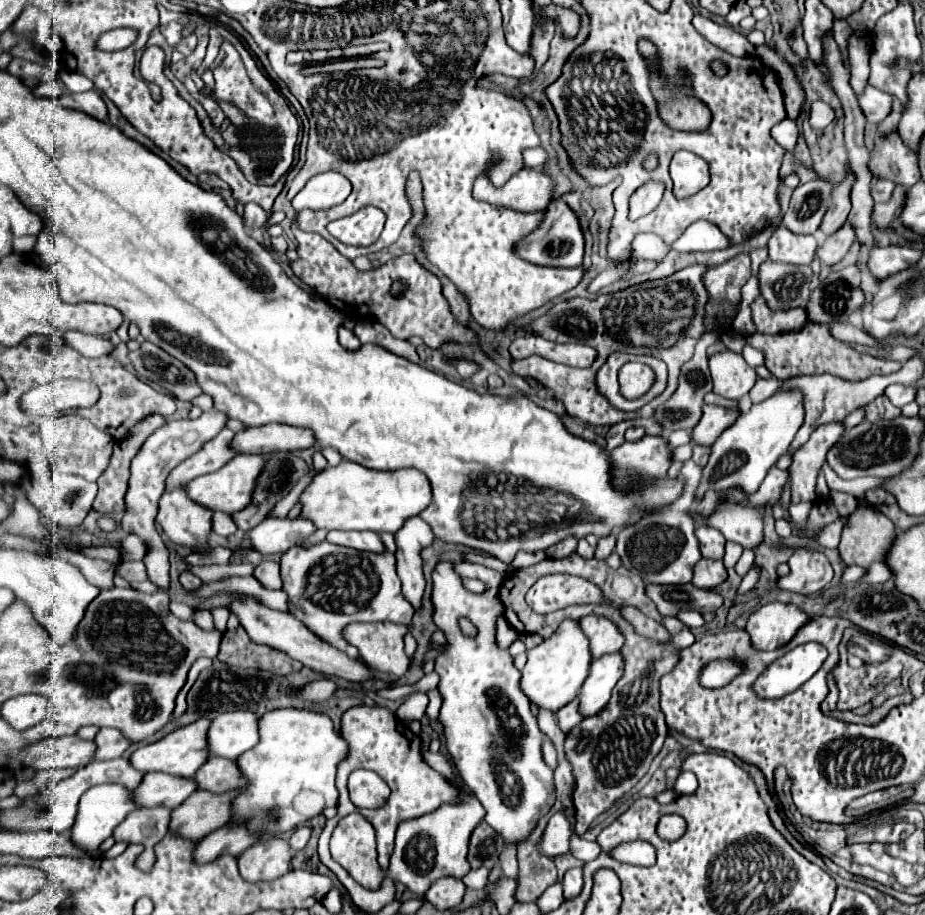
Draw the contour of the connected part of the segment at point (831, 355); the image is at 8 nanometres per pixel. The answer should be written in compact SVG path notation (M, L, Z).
M807 322L803 330L791 332L791 334L775 334L775 336L753 334L753 336L747 336L747 344L765 354L767 370L779 380L786 380L797 374L821 374L821 372L835 374L843 380L863 380L875 374L893 374L901 368L901 362L881 360L881 358L857 352L847 342L833 338L827 326L815 324L815 322Z

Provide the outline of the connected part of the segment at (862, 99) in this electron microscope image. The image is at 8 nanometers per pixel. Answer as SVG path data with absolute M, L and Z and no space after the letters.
M867 86L863 90L863 94L857 96L857 100L859 100L859 106L861 106L867 122L879 124L891 112L891 96L875 86Z

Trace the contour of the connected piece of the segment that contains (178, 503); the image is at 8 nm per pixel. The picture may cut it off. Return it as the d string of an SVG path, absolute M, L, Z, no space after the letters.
M179 488L161 496L159 514L155 522L161 524L165 536L173 544L205 552L201 548L207 546L209 542L211 516L213 516L211 510L191 502L185 496L185 490Z

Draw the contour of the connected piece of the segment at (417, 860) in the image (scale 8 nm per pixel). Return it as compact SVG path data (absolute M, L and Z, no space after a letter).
M461 794L461 798L463 800L459 804L453 806L445 804L435 812L399 824L391 866L387 870L393 882L401 882L413 894L423 896L429 890L431 882L443 876L453 876L461 880L469 872L469 862L467 862L469 836L473 828L483 820L485 810L473 796Z

